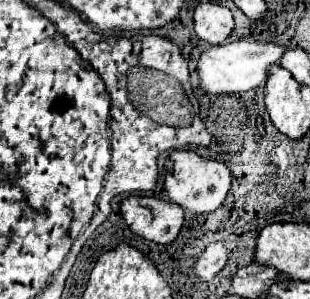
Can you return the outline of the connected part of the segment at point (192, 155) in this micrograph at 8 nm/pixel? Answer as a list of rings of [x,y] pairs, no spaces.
[[[171,150],[167,156],[163,182],[165,182],[165,192],[173,204],[195,214],[207,214],[223,204],[225,194],[231,188],[231,172],[223,162],[203,158],[193,150]]]

